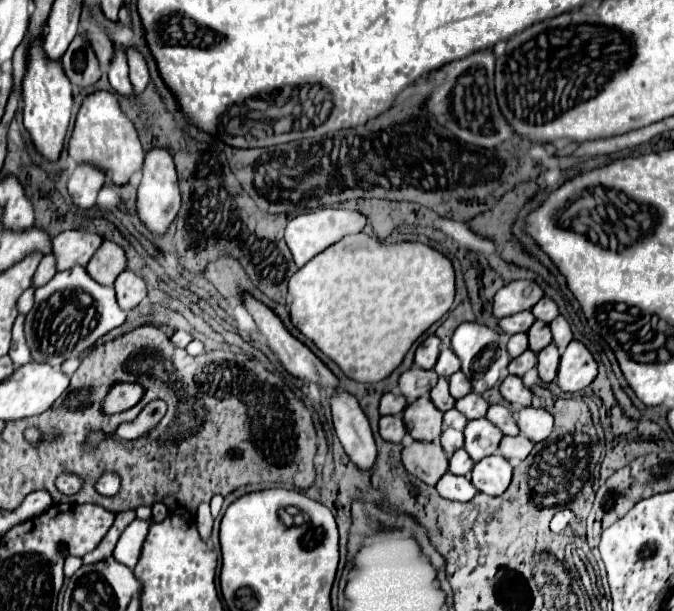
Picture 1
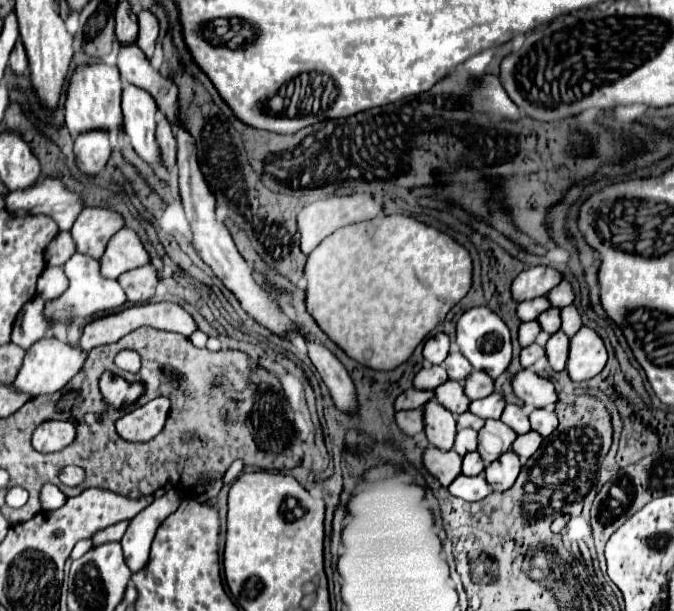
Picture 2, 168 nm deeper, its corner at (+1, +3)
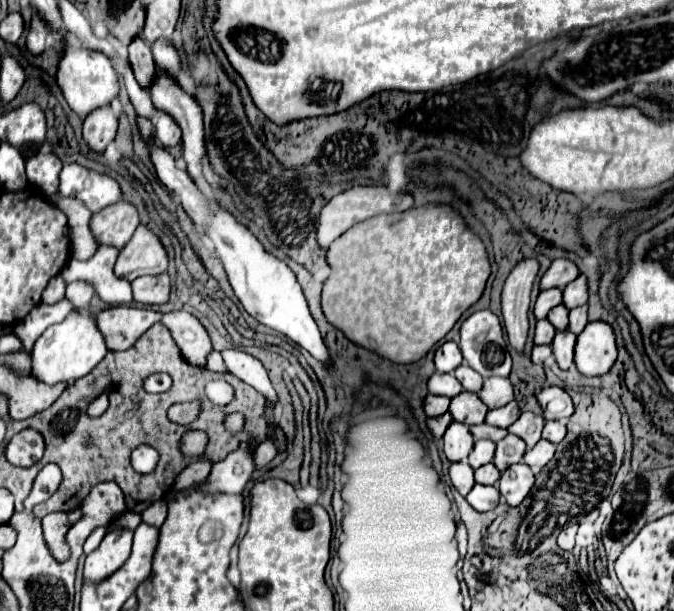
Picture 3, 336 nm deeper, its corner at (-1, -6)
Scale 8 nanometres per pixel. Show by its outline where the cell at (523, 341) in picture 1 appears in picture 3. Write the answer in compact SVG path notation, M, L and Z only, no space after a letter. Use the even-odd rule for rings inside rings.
M539 320L535 326L535 336L533 336L533 344L541 346L541 344L551 344L555 336L555 328L551 328L551 324L547 320Z

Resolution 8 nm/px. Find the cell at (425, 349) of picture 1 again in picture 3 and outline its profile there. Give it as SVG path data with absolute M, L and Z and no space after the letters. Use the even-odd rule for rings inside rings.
M445 342L435 352L435 368L437 372L453 372L461 364L461 350L455 342Z

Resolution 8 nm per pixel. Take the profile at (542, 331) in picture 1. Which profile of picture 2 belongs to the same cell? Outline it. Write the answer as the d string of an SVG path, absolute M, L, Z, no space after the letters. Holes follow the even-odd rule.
M551 307L551 309L547 309L543 315L539 315L537 321L541 323L541 329L547 331L547 333L557 333L559 327L561 327L561 317L559 317L559 313L561 313L561 309Z

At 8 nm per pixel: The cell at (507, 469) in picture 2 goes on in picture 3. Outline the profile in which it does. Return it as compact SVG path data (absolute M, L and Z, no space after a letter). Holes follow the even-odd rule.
M511 464L505 472L501 472L499 492L509 506L519 506L523 502L523 496L527 496L531 490L533 482L535 476L527 464Z

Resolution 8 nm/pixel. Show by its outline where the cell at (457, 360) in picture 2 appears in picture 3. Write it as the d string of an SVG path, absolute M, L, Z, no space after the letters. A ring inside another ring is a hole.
M465 362L459 368L455 368L453 374L461 382L463 390L467 390L467 392L479 392L479 388L483 386L483 378L473 368L469 368Z

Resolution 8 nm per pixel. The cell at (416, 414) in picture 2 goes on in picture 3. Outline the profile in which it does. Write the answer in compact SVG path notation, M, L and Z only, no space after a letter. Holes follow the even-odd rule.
M445 412L445 414L441 414L441 416L427 418L427 428L429 428L429 432L431 432L435 438L441 438L443 432L445 432L445 428L447 428L447 424L449 424L451 420L453 420L451 414Z

